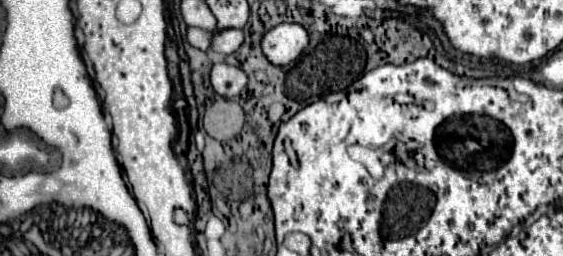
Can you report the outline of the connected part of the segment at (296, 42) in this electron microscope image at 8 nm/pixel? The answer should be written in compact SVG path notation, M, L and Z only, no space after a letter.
M278 24L270 32L266 32L262 40L266 58L276 66L290 64L292 60L300 58L306 46L308 46L308 34L298 24Z

